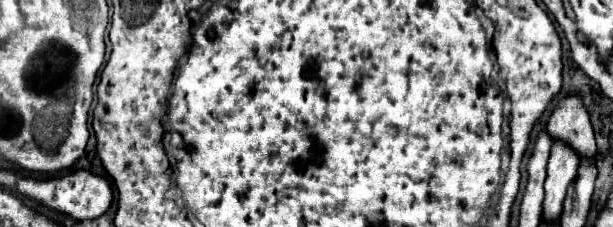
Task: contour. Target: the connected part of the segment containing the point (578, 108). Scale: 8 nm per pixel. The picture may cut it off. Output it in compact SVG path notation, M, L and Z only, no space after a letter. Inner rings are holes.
M577 94L559 100L555 112L549 118L547 134L553 142L563 142L573 148L581 160L595 158L593 128L589 114Z

